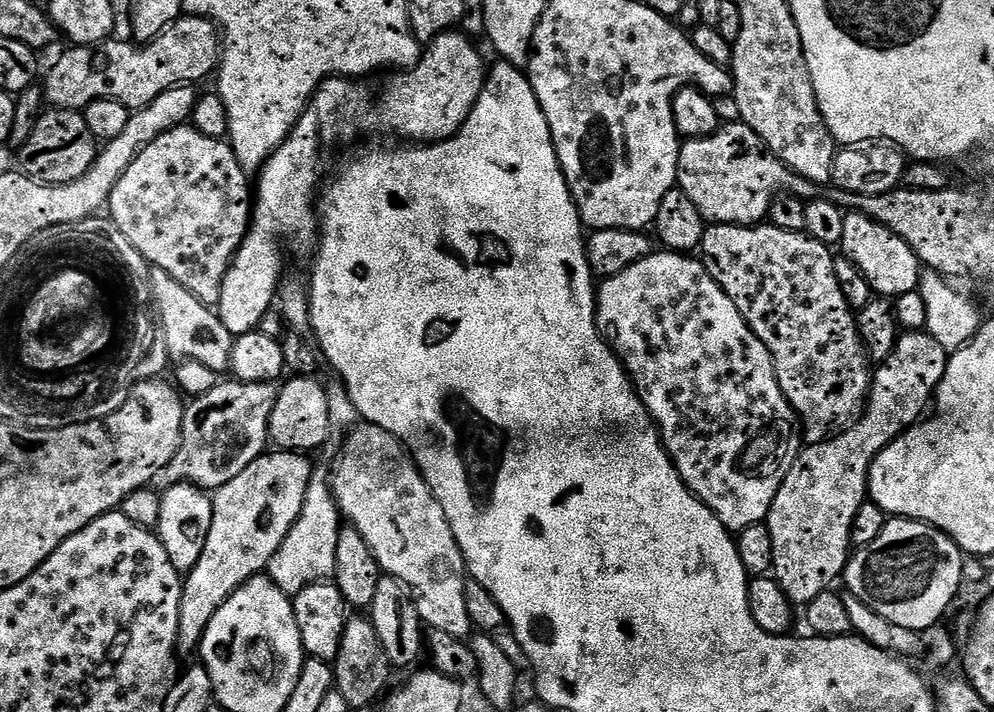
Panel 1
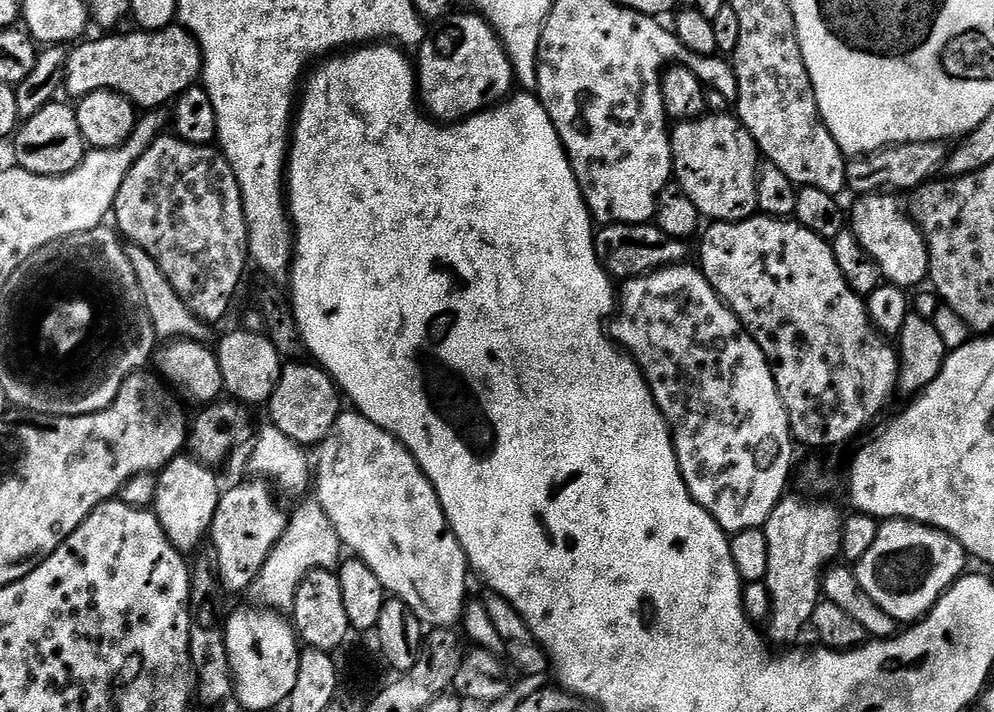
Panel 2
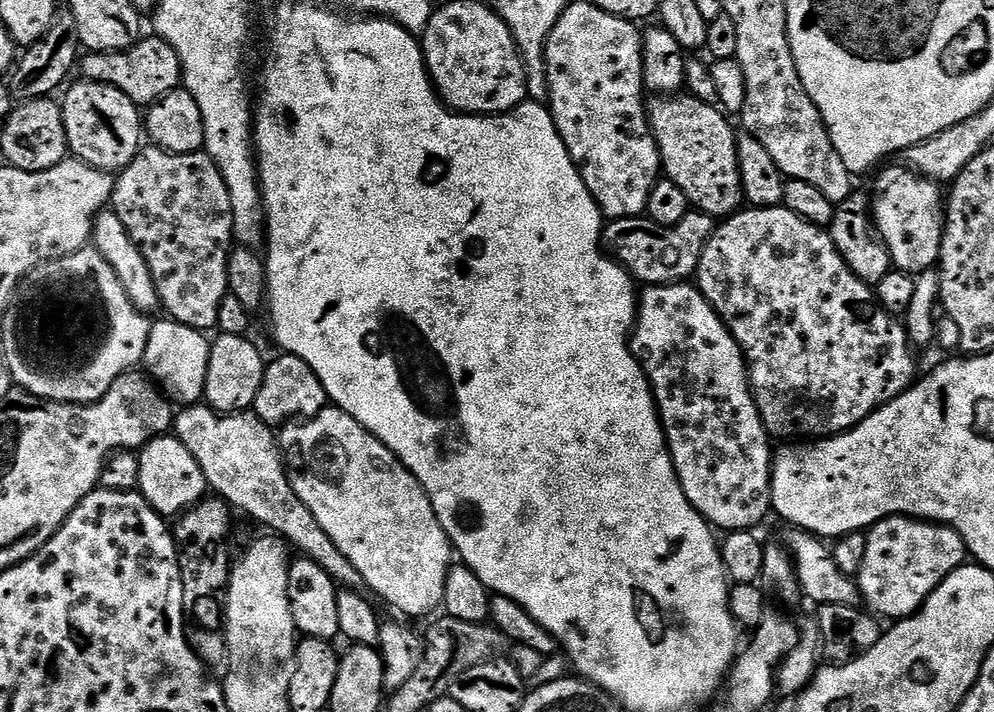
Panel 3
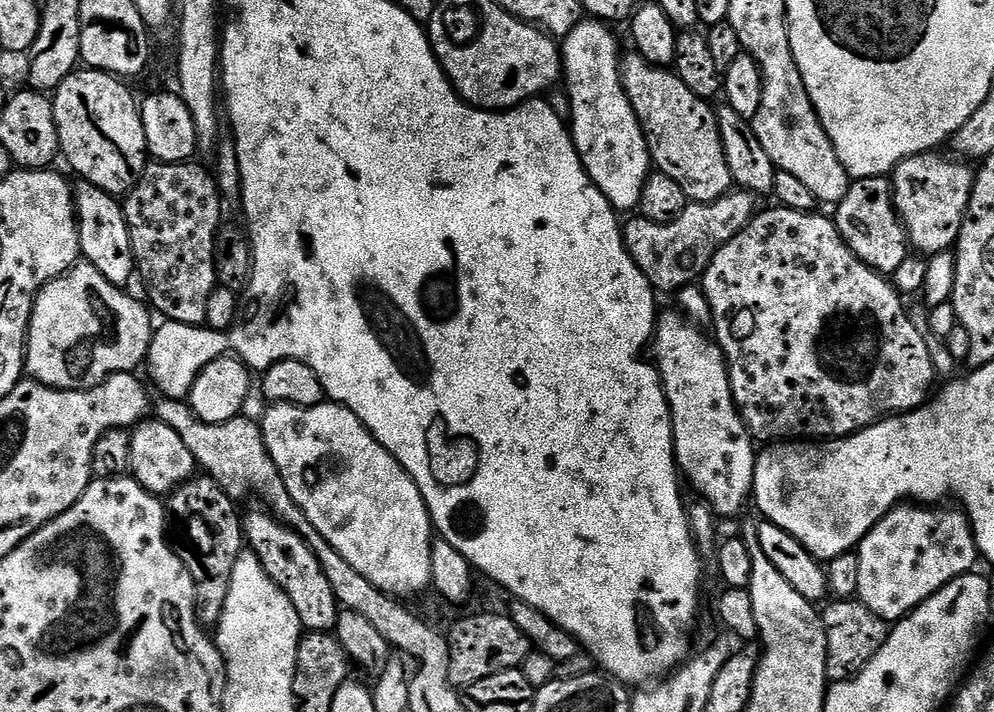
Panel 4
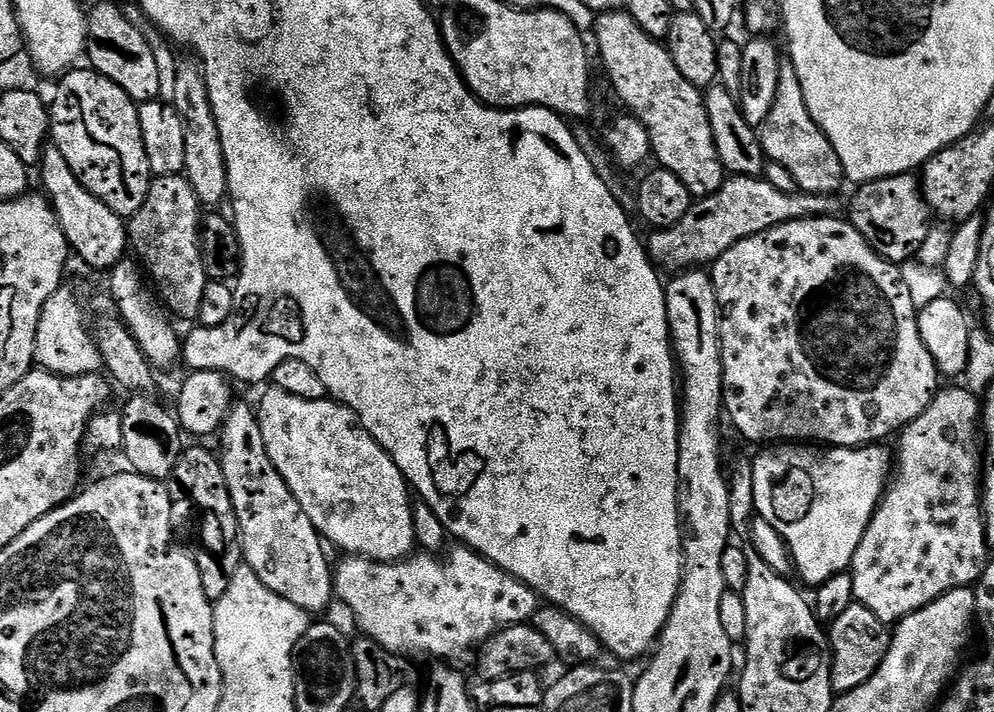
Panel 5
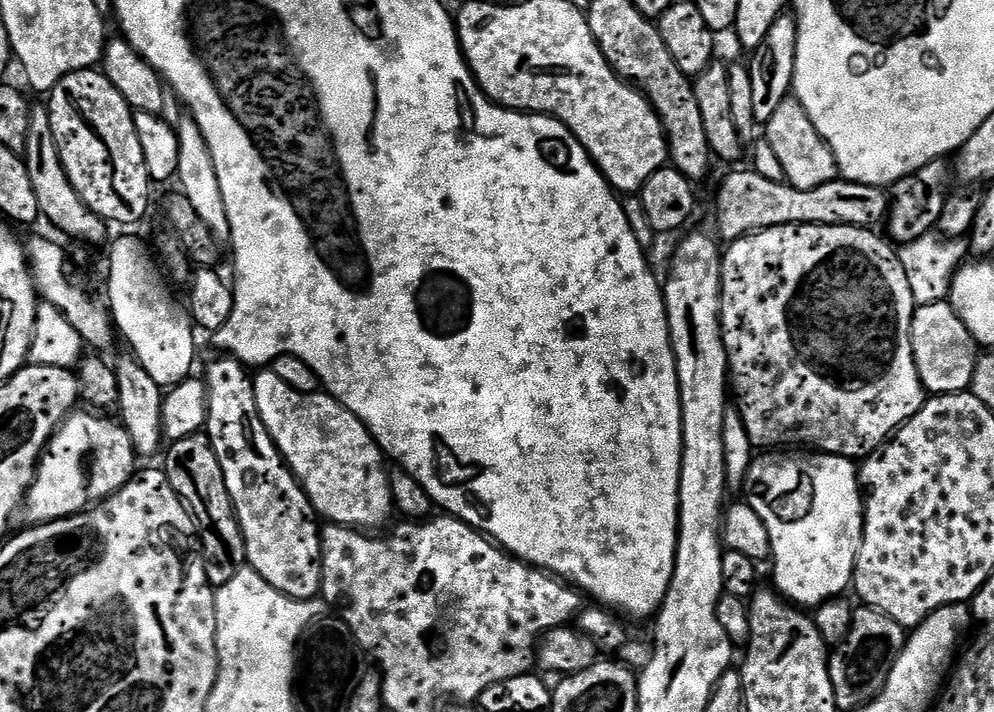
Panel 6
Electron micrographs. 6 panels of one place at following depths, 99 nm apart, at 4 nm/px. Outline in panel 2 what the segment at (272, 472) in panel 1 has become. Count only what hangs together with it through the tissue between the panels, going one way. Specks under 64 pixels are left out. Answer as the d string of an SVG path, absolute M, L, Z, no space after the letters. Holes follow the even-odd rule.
M249 479L249 484L236 484L225 491L218 502L210 533L210 544L216 547L214 571L221 589L228 592L247 593L255 582L257 574L274 550L278 538L286 530L289 517L276 505L277 497L267 483Z

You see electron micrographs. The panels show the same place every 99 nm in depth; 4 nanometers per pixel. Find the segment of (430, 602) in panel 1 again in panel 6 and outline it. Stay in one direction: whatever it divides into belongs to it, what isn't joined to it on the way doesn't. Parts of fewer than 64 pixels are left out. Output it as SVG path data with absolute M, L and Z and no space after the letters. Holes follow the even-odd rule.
M271 370L257 372L260 373L255 373L252 385L258 414L282 458L288 463L288 469L303 486L317 517L357 530L376 530L372 528L386 523L391 516L394 516L388 481L390 472L387 467L384 469L386 457L376 445L376 438L369 432L367 426L353 412L346 410L346 406L342 406L323 390L299 392L294 390L294 386L286 386L286 382L282 382L282 378L278 378L278 374L274 374Z

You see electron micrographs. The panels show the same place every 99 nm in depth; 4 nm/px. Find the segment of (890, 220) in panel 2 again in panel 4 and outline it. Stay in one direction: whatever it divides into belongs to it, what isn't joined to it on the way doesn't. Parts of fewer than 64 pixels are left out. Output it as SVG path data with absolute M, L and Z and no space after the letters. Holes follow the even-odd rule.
M919 152L897 164L890 173L892 204L908 231L909 245L925 257L949 251L955 245L972 193L973 169L963 159L942 153Z

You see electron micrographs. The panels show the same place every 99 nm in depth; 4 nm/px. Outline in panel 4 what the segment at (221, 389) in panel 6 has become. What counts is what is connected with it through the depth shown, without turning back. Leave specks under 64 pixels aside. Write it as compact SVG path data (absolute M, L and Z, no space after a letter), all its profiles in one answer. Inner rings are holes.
M264 510L254 513L249 520L247 517L242 527L247 547L260 557L260 565L286 594L286 598L294 602L294 610L298 610L301 625L308 632L332 632L338 615L334 590L330 590L330 578L326 578L308 543L293 528L281 524L275 516Z

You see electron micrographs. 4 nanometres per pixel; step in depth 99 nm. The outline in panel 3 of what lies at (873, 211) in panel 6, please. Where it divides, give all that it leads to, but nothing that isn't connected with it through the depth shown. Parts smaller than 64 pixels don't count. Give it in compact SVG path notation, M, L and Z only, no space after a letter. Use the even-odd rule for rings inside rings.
M689 210L676 228L658 226L653 220L631 216L605 223L602 244L608 255L641 285L683 284L695 277L696 267L700 265L713 231L713 217L699 210Z

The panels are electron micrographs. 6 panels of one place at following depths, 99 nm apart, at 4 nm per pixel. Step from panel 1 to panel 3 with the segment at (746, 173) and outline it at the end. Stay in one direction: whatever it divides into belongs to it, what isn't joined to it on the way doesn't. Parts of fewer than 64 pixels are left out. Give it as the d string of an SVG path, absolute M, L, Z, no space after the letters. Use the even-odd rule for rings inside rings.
M687 94L653 101L646 111L660 152L663 175L682 186L682 194L686 194L689 205L707 216L727 218L741 211L745 198L736 149L738 132L732 129L728 121L731 119L717 105L698 102L698 98Z

